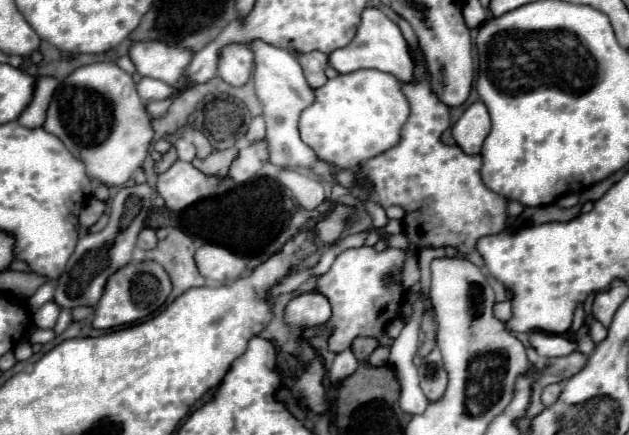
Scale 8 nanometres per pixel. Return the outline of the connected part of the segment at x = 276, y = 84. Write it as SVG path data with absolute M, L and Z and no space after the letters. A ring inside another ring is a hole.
M251 41L249 47L255 53L255 91L257 91L259 101L263 103L263 119L267 123L267 141L269 141L269 161L279 167L311 169L315 175L323 177L325 181L331 181L331 183L337 181L337 183L353 189L365 201L367 211L373 217L373 227L383 227L387 223L385 209L381 205L369 201L367 191L355 187L355 169L345 169L345 171L333 169L331 165L319 161L315 157L315 153L299 139L299 131L297 131L299 113L313 103L313 89L307 85L303 69L299 67L295 55L289 53L287 49L267 45L263 41ZM333 171L335 171L335 175L333 175Z

